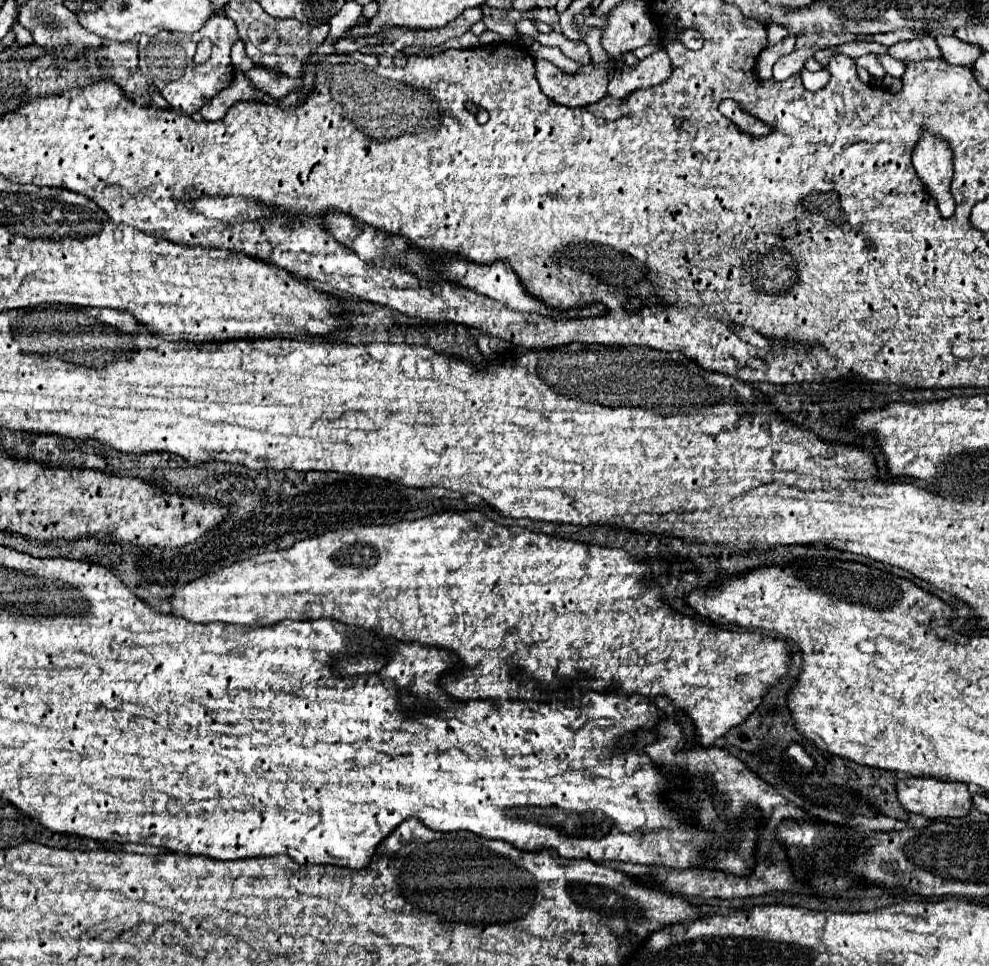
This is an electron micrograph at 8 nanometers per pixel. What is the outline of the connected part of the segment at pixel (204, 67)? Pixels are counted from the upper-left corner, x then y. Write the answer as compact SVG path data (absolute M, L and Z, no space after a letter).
M219 14L217 18L211 18L205 28L209 28L207 38L213 40L213 54L207 62L197 64L195 48L197 48L197 34L165 34L161 40L153 36L141 36L139 38L139 68L141 72L155 84L161 92L161 96L171 104L173 110L185 112L189 116L197 114L203 104L207 104L213 96L217 96L221 90L225 90L233 82L233 66L231 66L231 46L239 40L235 22L227 16Z

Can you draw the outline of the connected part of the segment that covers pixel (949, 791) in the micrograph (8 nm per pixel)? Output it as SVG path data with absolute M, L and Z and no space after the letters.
M935 778L897 780L899 802L907 812L927 818L959 818L971 810L971 794L963 782L943 782Z

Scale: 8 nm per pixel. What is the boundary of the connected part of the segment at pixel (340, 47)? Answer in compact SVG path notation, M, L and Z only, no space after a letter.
M341 36L341 38L335 42L335 48L337 48L337 52L341 52L341 54L353 54L353 52L359 50L361 42L363 42L363 40L347 40L345 36Z

